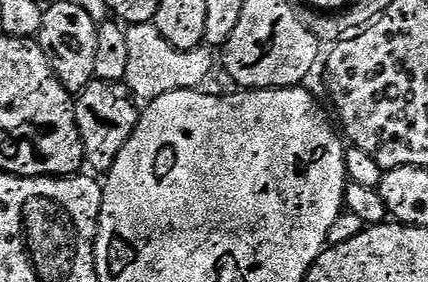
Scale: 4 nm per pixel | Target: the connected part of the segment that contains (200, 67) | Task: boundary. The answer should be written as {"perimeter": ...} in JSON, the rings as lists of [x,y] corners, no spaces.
{"perimeter":[[[133,24],[128,27],[131,44],[131,64],[127,64],[128,83],[134,95],[141,100],[152,100],[167,92],[196,90],[214,73],[213,58],[205,48],[180,50],[169,43],[153,24]]]}

